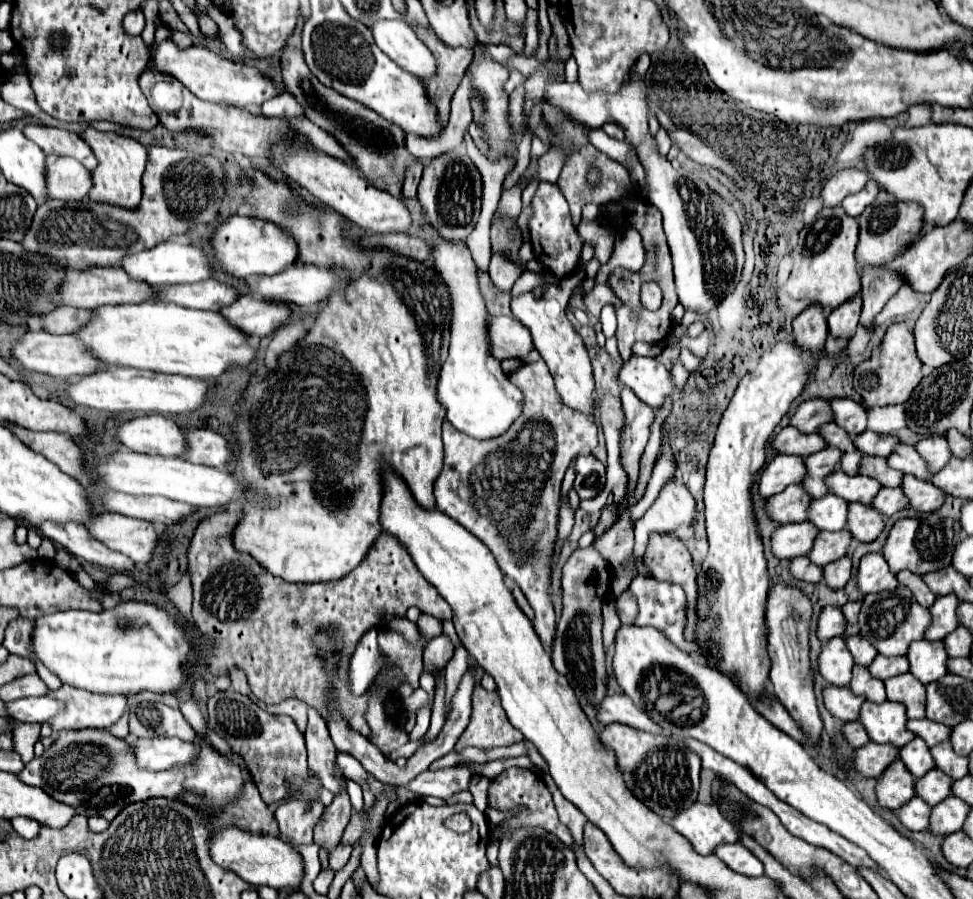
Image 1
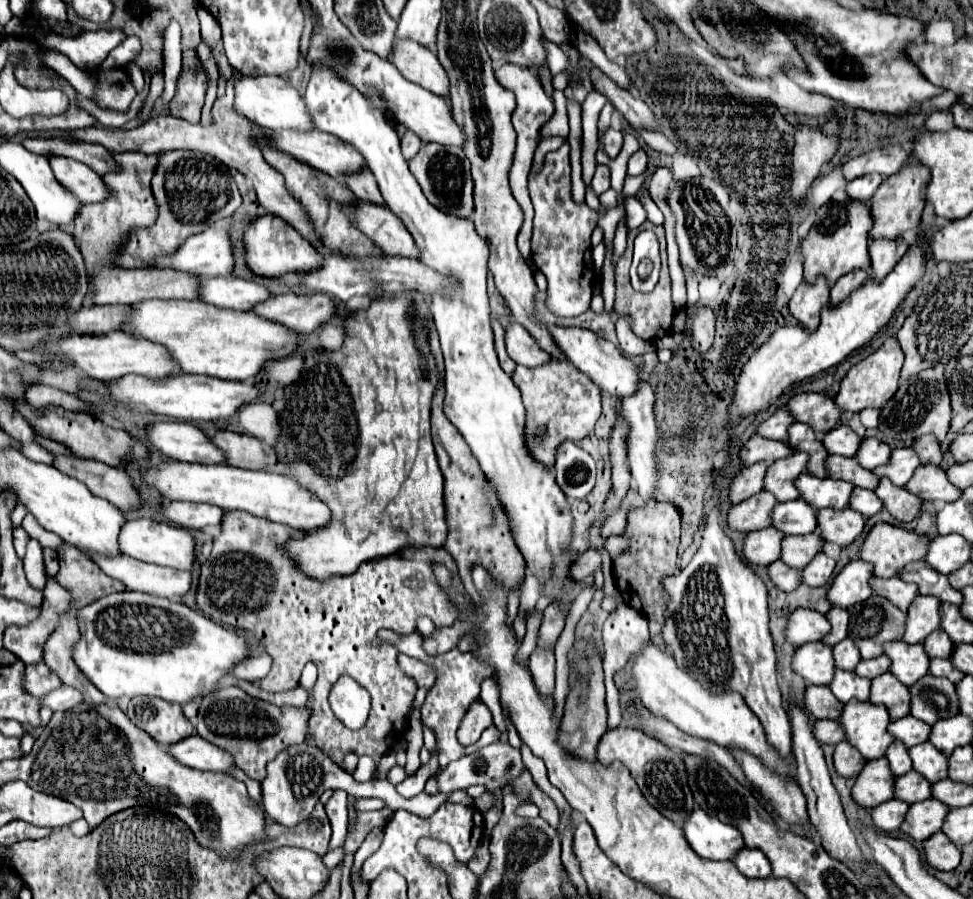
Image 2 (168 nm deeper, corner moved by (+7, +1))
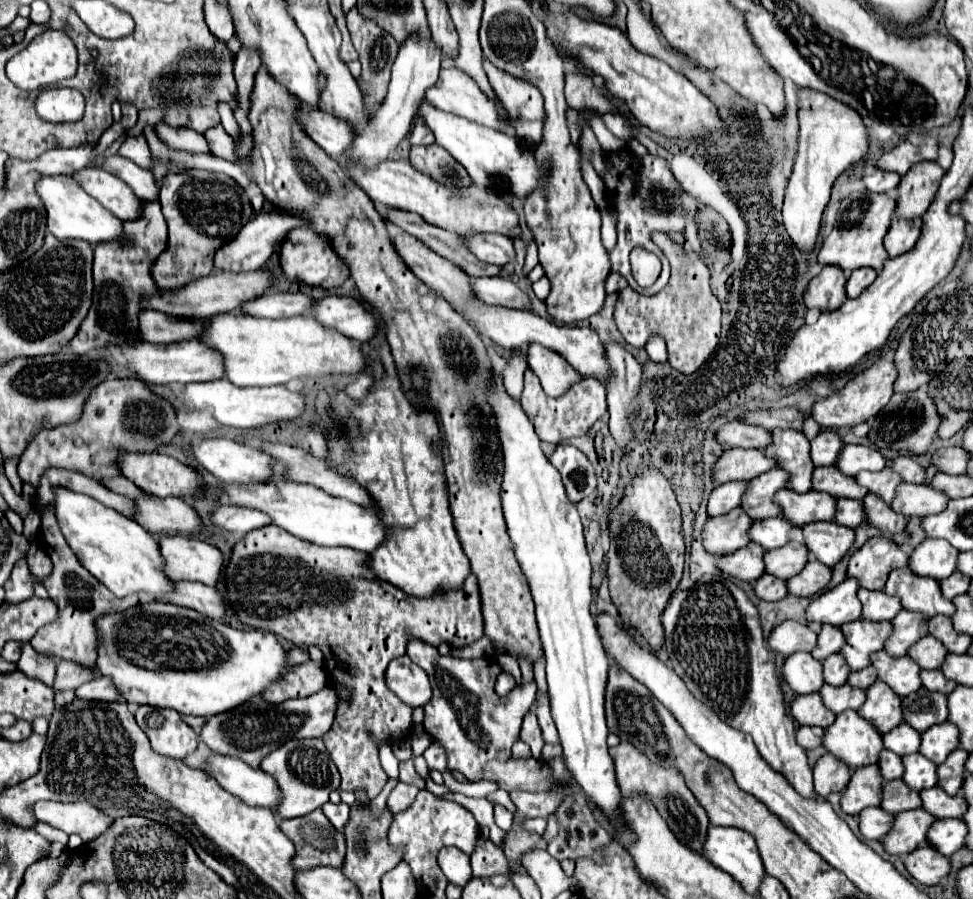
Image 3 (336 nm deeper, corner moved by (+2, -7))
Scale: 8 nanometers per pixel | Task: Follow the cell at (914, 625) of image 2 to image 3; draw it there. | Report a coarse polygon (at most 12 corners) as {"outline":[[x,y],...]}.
{"outline":[[902,610],[884,650],[904,656],[918,638],[928,634],[926,618]]}

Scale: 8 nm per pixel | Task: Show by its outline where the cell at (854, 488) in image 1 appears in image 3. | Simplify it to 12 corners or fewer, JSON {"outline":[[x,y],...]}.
{"outline":[[782,488],[774,500],[794,526],[834,520],[838,498]]}

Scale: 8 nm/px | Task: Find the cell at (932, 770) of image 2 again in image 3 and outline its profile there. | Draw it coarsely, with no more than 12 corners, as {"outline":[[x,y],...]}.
{"outline":[[922,754],[902,758],[912,790],[938,786],[938,766]]}

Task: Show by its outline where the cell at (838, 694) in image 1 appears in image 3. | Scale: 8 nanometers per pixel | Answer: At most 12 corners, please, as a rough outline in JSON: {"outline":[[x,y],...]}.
{"outline":[[818,692],[796,696],[790,714],[802,726],[828,728],[836,718]]}

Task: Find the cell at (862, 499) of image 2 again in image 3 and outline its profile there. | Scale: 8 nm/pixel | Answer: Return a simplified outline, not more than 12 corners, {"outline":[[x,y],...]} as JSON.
{"outline":[[838,500],[834,520],[848,528],[866,520],[862,500]]}

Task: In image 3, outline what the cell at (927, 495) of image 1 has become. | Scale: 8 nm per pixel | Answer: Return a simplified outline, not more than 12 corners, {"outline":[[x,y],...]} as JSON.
{"outline":[[876,494],[864,496],[868,522],[890,534],[904,532],[908,518]]}

